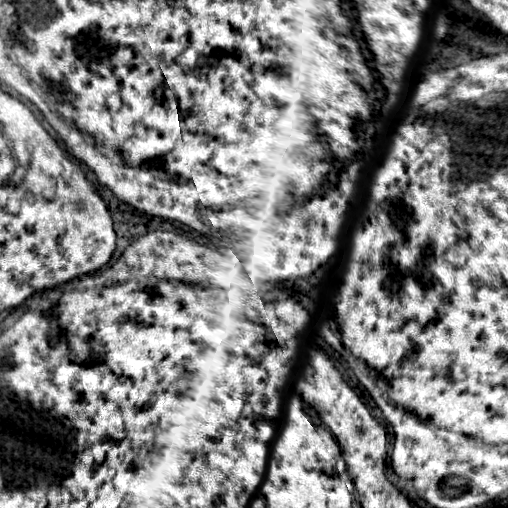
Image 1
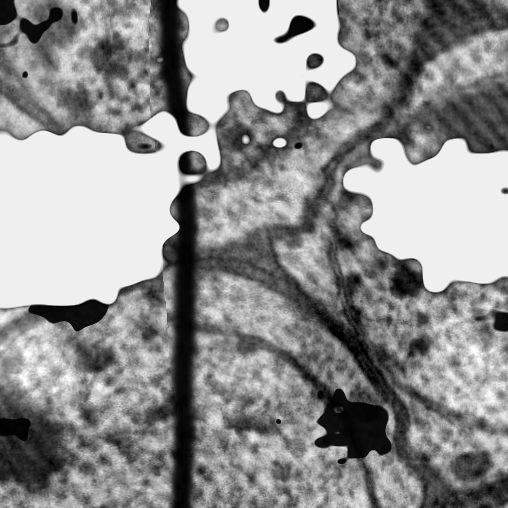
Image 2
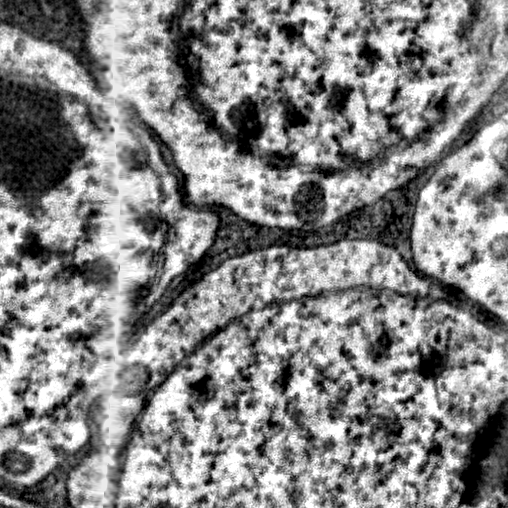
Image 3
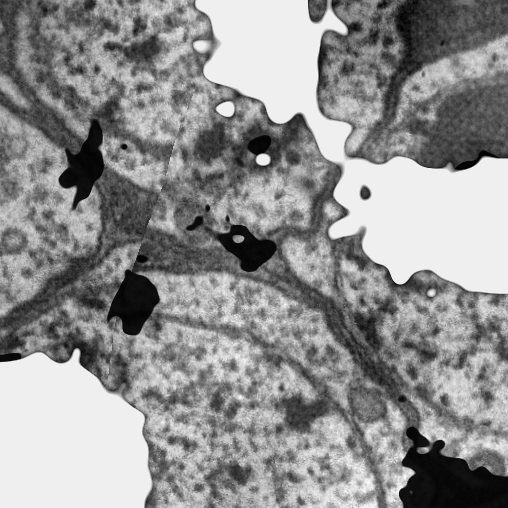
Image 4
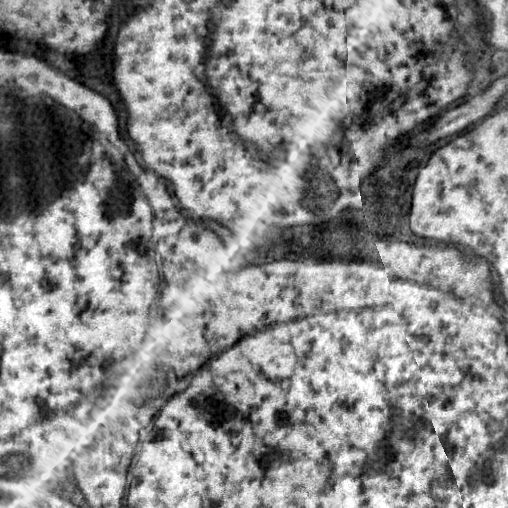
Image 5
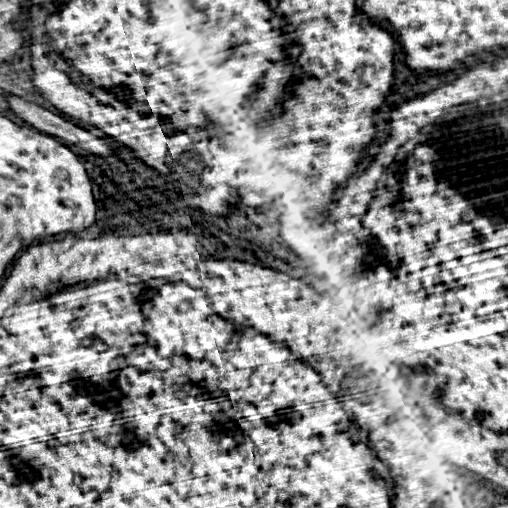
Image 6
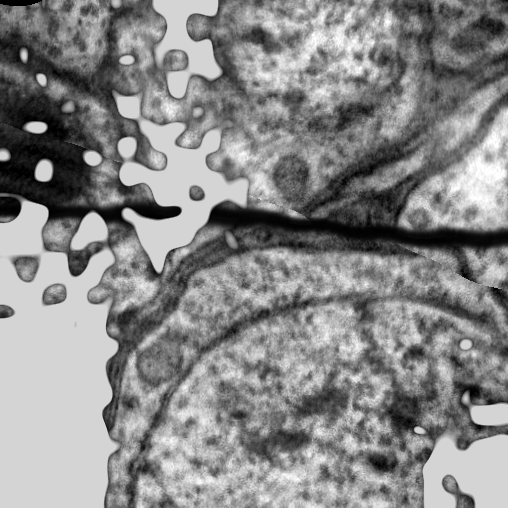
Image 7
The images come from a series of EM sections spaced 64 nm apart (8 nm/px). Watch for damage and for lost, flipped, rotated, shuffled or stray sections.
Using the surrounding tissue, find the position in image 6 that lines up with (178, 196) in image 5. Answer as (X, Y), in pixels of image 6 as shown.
(332, 200)

